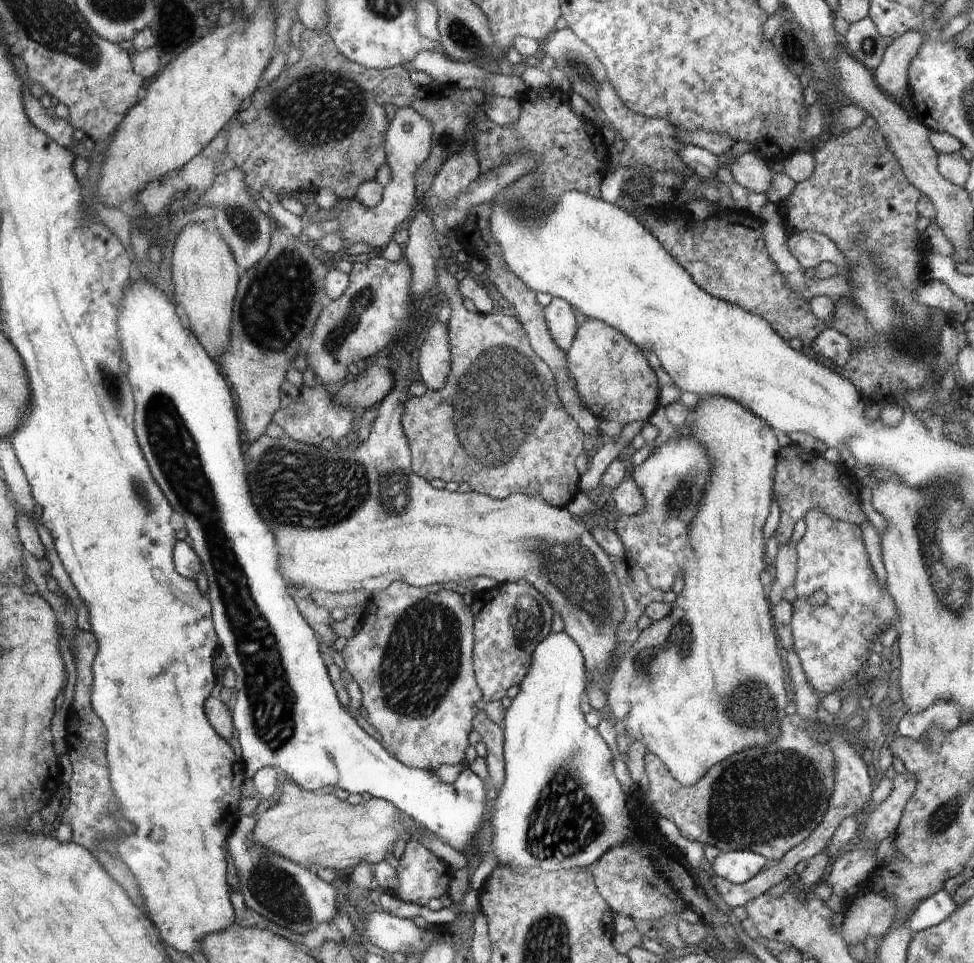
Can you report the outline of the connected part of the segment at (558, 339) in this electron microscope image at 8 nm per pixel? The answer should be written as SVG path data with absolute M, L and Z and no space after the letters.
M553 298L550 304L544 307L544 318L554 344L564 352L568 352L578 332L572 306L564 299Z

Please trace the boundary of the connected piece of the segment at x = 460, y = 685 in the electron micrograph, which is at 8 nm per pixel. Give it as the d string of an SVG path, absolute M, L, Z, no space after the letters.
M394 581L388 588L381 591L374 591L372 598L368 600L368 604L364 607L362 614L362 628L360 632L347 640L346 646L340 652L346 664L346 671L352 676L354 682L358 684L362 693L362 705L366 708L368 724L372 725L380 736L380 744L384 745L386 752L391 752L392 756L408 766L408 768L417 768L436 772L440 766L448 766L450 764L462 764L465 761L466 754L464 750L469 745L468 736L474 730L472 720L476 714L483 709L485 705L483 694L477 685L475 670L473 667L473 646L474 646L474 607L467 605L463 600L463 595L456 591L442 589L437 592L431 592L426 587L416 588L400 581Z

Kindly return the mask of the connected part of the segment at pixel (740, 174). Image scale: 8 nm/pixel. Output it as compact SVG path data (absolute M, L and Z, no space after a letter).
M754 152L736 156L730 164L734 180L751 191L767 193L773 183L773 173L765 162L762 162Z

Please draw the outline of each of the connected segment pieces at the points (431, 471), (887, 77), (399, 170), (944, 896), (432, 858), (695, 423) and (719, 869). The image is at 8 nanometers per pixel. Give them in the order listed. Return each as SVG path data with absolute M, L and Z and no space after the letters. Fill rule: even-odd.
M440 257L440 262L436 267L436 276L438 276L438 290L442 293L442 299L449 301L450 308L452 309L451 318L449 320L448 338L450 338L450 352L452 352L452 364L450 374L444 388L437 391L426 391L426 393L419 397L410 397L408 402L404 402L404 414L402 414L402 430L408 442L408 448L411 454L412 470L422 478L428 481L444 480L444 482L456 482L460 484L468 484L471 490L486 496L490 496L493 499L505 499L511 494L523 494L526 496L540 497L542 500L551 503L552 506L558 508L564 508L579 492L579 474L576 470L576 458L582 453L586 453L584 450L584 434L576 420L564 410L564 404L560 402L560 396L556 392L556 380L552 370L548 368L548 364L532 350L530 340L528 340L528 334L524 332L522 324L518 322L517 318L503 313L490 313L484 314L481 312L468 311L464 305L462 305L463 297L459 291L453 290L461 284L452 277L446 270L444 260Z
M906 32L906 34L902 34L900 38L895 38L894 42L886 48L880 66L872 71L878 88L880 88L885 95L894 96L897 103L904 109L904 112L908 115L910 120L919 120L916 108L912 110L912 116L910 116L910 114L906 112L906 108L902 106L902 98L904 98L904 94L909 94L909 87L907 84L908 66L910 66L910 60L912 60L912 58L916 56L916 52L920 50L922 42L924 42L924 40L922 40L922 36L920 36L918 32Z
M400 107L397 110L384 135L386 160L391 168L392 179L384 187L380 204L374 208L366 208L354 198L349 198L346 208L336 210L330 218L341 222L338 224L337 232L340 238L344 238L344 244L350 246L355 242L362 242L375 249L377 253L387 246L396 229L408 223L413 216L414 208L420 206L419 193L414 186L414 172L431 155L433 132L432 123L414 108Z
M938 891L916 906L914 914L910 914L906 925L915 934L944 922L958 907L946 891Z
M411 840L406 844L405 850L398 855L399 866L396 867L396 874L398 874L398 886L396 890L388 890L398 900L410 902L410 904L418 904L418 906L431 906L430 900L432 898L440 898L448 894L450 888L449 869L444 865L444 862L437 858L430 850L426 849L417 840Z
M705 396L704 400L698 406L692 408L688 431L692 438L708 452L712 460L708 484L704 488L704 496L700 502L700 508L696 516L692 518L692 524L688 526L688 540L692 544L692 552L696 552L696 564L692 570L684 574L684 590L677 595L675 602L662 620L653 622L649 628L639 632L638 640L629 648L629 652L622 654L617 660L614 668L611 669L608 678L607 694L608 709L611 714L638 714L640 716L640 730L642 730L643 743L647 752L652 752L662 763L666 765L670 774L684 786L696 784L704 774L726 760L728 756L748 750L748 748L760 748L762 744L769 744L770 736L780 734L780 723L783 719L784 708L789 704L789 687L784 683L784 668L781 667L781 659L778 656L776 647L776 636L774 635L775 625L772 617L772 604L769 602L767 589L760 583L761 573L768 568L768 559L766 557L764 540L764 525L768 516L770 516L770 504L772 504L772 488L775 484L775 466L778 460L778 451L781 448L776 439L775 430L764 422L759 416L744 408L742 404L722 398L722 396ZM734 718L742 718L738 724Z
M720 851L712 862L712 870L732 884L744 884L770 864L767 858L752 851Z

